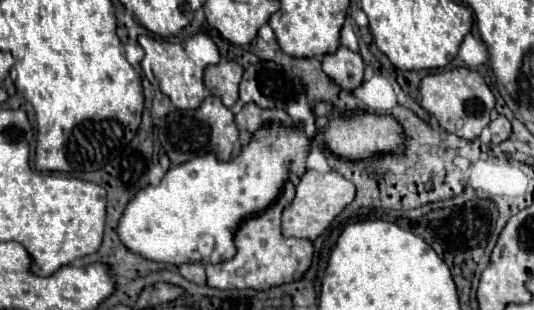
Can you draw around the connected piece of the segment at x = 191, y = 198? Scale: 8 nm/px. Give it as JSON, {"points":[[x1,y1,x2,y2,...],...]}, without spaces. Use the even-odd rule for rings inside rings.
{"points":[[271,124,265,130,255,132,251,144,229,162,221,162,217,160,217,156,205,154,205,156,191,158,179,166,171,166,167,174,163,176,161,184,141,188,141,192,137,192,137,196,125,206,125,212,117,226,119,240,133,254,143,256,145,260,165,262,173,266,181,266,187,262,219,264,219,262,231,260,237,254,233,238,239,226,247,218,259,216,261,212,265,212,281,196,291,172,295,172,297,176,305,174,305,162,311,152,313,140,315,138,309,138,305,134,303,124,295,124,295,126,283,126,283,124,273,126]]}

